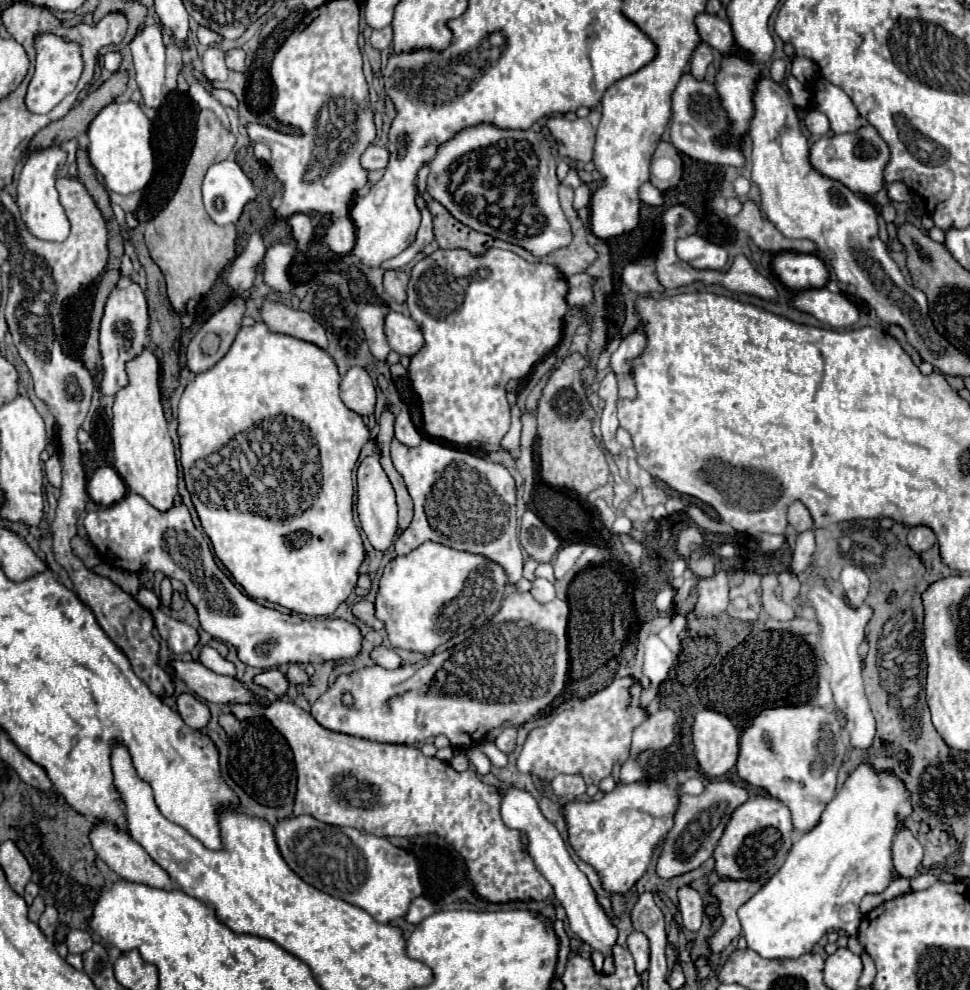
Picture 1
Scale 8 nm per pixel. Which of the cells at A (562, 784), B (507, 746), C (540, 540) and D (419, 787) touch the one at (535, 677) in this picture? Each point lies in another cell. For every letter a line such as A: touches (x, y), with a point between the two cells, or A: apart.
A: apart
B: touches (507, 725)
C: apart
D: touches (356, 735)

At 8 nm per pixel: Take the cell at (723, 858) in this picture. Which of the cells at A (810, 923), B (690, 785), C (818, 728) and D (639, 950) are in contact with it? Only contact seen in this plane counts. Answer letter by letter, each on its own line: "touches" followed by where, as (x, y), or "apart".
A: touches (784, 859)
B: apart
C: touches (787, 807)
D: apart

